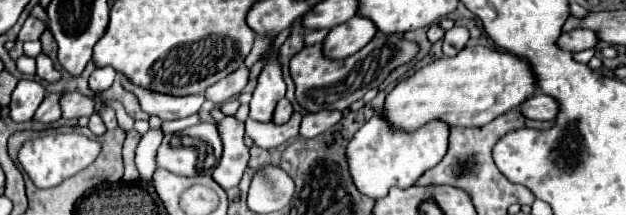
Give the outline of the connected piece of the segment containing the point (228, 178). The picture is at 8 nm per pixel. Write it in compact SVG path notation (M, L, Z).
M235 116L223 118L217 122L217 128L223 138L223 158L213 170L213 178L223 190L229 190L239 184L243 170L247 168L249 150L243 144L243 122L237 122Z

